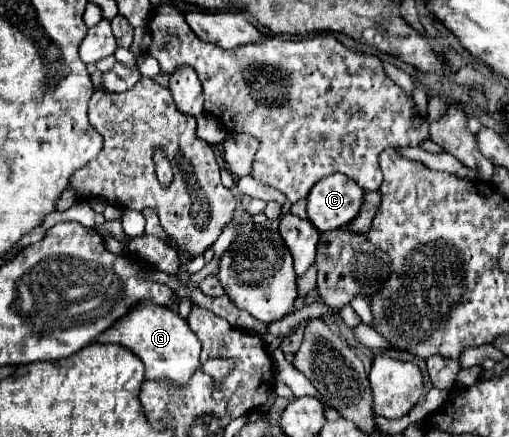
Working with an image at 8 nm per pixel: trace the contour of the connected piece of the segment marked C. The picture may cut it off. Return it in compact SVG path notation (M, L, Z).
M344 173L320 179L308 195L308 219L318 231L346 227L360 213L364 189Z

